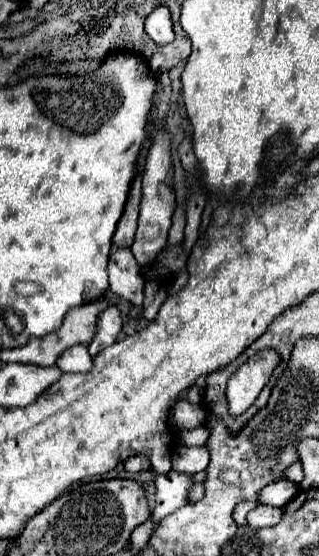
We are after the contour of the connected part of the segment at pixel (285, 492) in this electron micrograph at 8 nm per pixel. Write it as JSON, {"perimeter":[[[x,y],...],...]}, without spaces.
{"perimeter":[[[287,479],[273,481],[271,485],[265,485],[265,489],[261,489],[259,503],[271,505],[271,507],[283,507],[297,495],[297,491],[299,487]]]}

